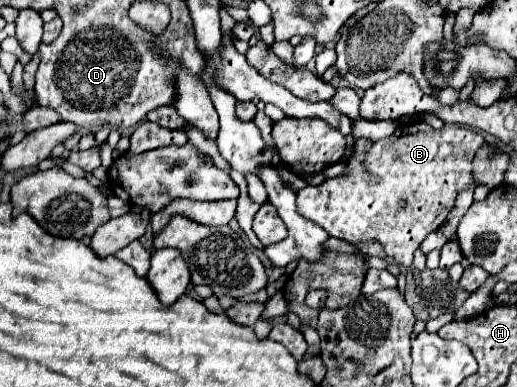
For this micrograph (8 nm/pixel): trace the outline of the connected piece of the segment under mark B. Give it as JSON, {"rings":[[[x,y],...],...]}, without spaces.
{"rings":[[[422,120],[422,122],[416,122],[416,124],[398,126],[392,136],[388,136],[388,138],[384,138],[384,140],[378,140],[378,142],[360,138],[360,140],[356,140],[354,156],[348,160],[348,174],[346,174],[346,176],[340,176],[340,178],[330,178],[330,180],[322,182],[320,186],[306,186],[306,188],[302,188],[302,190],[298,192],[298,196],[296,196],[296,208],[298,208],[300,216],[304,216],[304,218],[316,222],[320,228],[324,228],[324,230],[326,230],[330,236],[334,236],[334,238],[346,240],[346,242],[350,242],[350,244],[362,244],[362,242],[370,242],[370,240],[380,242],[382,248],[384,248],[384,252],[386,252],[396,264],[408,268],[408,266],[412,266],[414,250],[424,242],[424,238],[426,238],[430,232],[438,230],[438,228],[444,224],[448,212],[450,212],[452,206],[454,206],[454,200],[456,200],[458,192],[460,192],[462,188],[466,188],[466,186],[472,184],[472,160],[474,160],[476,150],[478,150],[484,142],[486,142],[486,140],[482,138],[482,134],[474,132],[472,128],[464,128],[464,126],[456,126],[456,124],[446,124],[442,130],[434,130],[434,128],[432,128],[430,124],[426,124],[424,120]]]}

